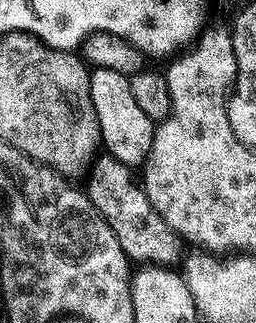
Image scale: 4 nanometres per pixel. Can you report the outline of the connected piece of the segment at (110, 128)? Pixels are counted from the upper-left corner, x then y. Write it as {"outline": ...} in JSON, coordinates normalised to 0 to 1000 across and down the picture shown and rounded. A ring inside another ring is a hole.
{"outline":[[[367,211],[348,220],[348,238],[352,310],[398,412],[391,440],[406,464],[414,452],[410,474],[469,495],[488,514],[551,517],[594,458],[609,381],[578,359],[563,359],[555,337],[535,328],[496,232],[438,223],[438,211]]]}

